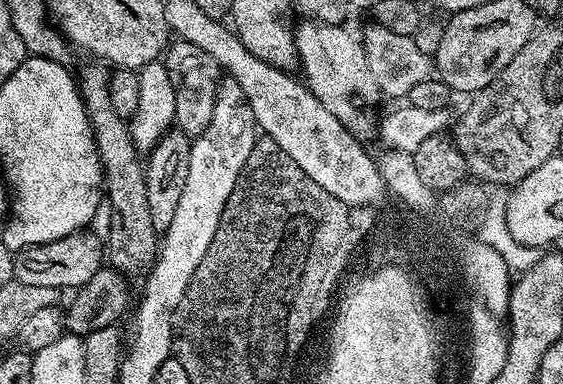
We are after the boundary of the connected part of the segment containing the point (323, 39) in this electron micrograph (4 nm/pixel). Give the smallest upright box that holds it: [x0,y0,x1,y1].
[294,20,380,136]

